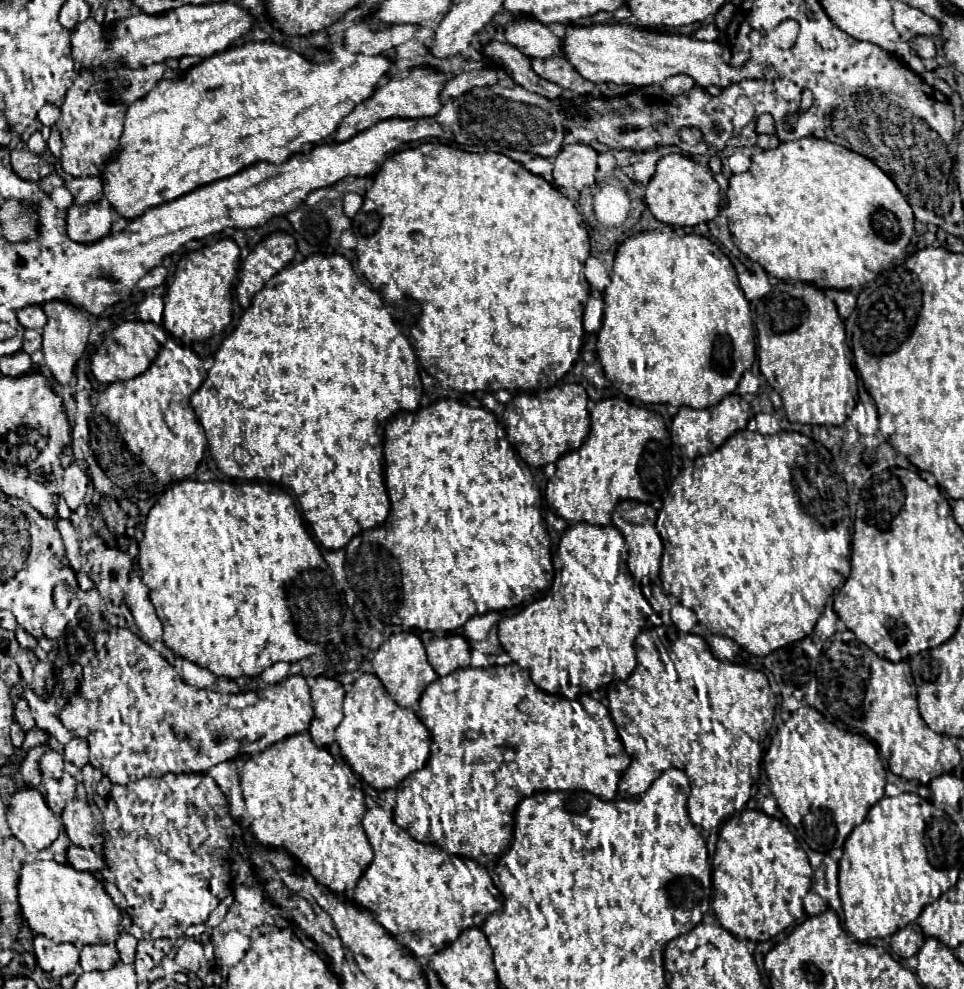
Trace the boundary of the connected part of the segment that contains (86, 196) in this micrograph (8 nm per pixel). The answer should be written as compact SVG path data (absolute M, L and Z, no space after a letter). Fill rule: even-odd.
M70 177L68 189L74 195L76 203L94 203L104 197L104 179L102 177Z

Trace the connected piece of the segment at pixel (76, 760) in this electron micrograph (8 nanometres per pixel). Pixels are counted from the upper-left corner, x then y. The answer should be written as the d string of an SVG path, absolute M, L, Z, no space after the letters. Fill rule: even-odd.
M72 737L66 745L64 745L64 759L74 763L76 767L82 767L88 763L88 745L84 739L80 737Z

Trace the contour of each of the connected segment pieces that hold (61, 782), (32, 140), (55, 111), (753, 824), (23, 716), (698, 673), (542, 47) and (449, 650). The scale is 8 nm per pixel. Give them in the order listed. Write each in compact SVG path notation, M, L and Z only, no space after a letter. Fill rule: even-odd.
M62 775L60 779L44 779L44 789L48 789L48 807L54 813L60 813L64 809L66 803L70 803L76 795L74 795L74 779L70 775Z
M37 130L27 141L27 146L30 150L34 151L34 153L42 153L47 148L47 142L41 132Z
M46 103L40 111L38 111L38 119L40 119L40 123L42 125L54 125L58 119L60 119L60 109L56 107L56 105L52 105L52 103Z
M744 809L726 819L719 830L716 853L709 859L712 865L712 885L716 889L716 899L712 901L711 909L719 925L734 937L755 943L768 941L792 926L804 914L802 899L810 889L810 863L804 850L798 847L790 828L780 819L762 811Z
M20 697L16 699L14 703L14 717L16 717L16 723L24 729L24 731L30 731L34 729L34 717L32 717L32 711L28 709L26 701Z
M666 625L652 627L636 639L636 659L636 671L626 681L614 683L608 693L610 717L626 753L632 757L632 765L618 785L618 795L624 799L636 797L654 783L660 771L670 767L680 769L690 779L687 803L690 821L712 829L724 817L738 811L756 791L762 761L760 743L774 717L768 679L762 671L716 659L702 637L680 633L676 627Z
M516 21L506 29L506 43L520 49L530 59L548 59L560 53L565 25L542 25L538 21Z
M460 635L436 637L426 645L426 657L438 675L450 675L470 665L470 645Z

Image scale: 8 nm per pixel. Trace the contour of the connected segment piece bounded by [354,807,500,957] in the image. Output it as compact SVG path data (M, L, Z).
M368 809L362 817L362 831L374 857L358 881L354 903L380 919L380 925L398 937L414 957L432 957L466 927L478 927L500 905L500 893L492 885L486 868L436 849L436 845L410 839L384 809Z

